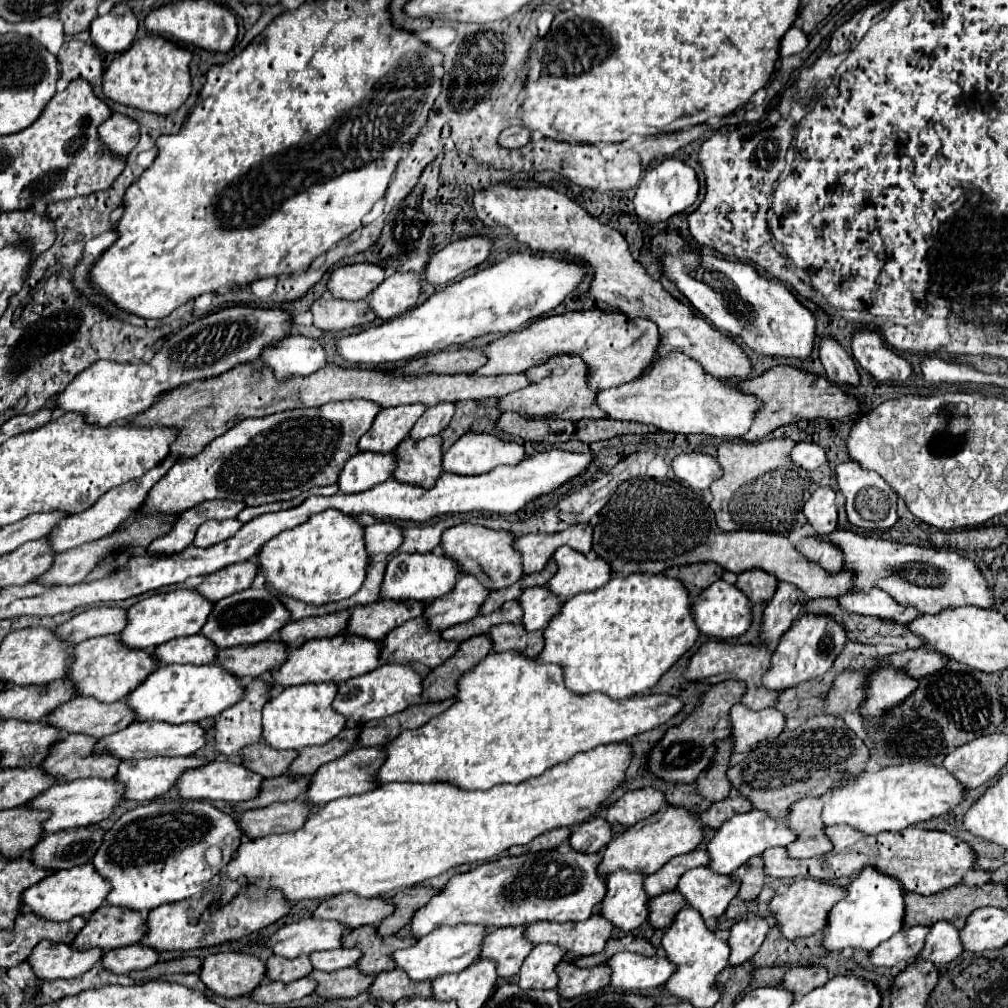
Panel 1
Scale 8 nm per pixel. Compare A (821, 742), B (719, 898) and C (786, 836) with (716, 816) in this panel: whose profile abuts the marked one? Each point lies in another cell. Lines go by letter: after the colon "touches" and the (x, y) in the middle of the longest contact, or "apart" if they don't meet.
A: touches (747, 799)
B: apart
C: touches (732, 816)

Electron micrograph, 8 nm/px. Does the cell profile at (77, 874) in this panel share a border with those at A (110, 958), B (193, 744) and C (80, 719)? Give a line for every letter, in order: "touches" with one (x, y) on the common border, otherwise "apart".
A: apart
B: apart
C: apart

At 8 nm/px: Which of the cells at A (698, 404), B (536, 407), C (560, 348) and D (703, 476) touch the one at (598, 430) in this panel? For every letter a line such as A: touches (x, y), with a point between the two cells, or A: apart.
A: touches (632, 420)
B: touches (590, 418)
C: apart
D: apart

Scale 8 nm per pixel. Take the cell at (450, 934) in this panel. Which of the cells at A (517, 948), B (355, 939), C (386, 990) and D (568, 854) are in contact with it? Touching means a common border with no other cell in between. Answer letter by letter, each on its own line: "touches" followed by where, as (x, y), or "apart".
A: touches (480, 944)
B: touches (397, 950)
C: touches (409, 978)
D: touches (453, 926)

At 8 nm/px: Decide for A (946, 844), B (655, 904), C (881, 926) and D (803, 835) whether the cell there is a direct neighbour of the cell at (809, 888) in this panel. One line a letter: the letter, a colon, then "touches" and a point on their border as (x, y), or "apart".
A: touches (815, 879)
B: apart
C: touches (831, 908)
D: apart

